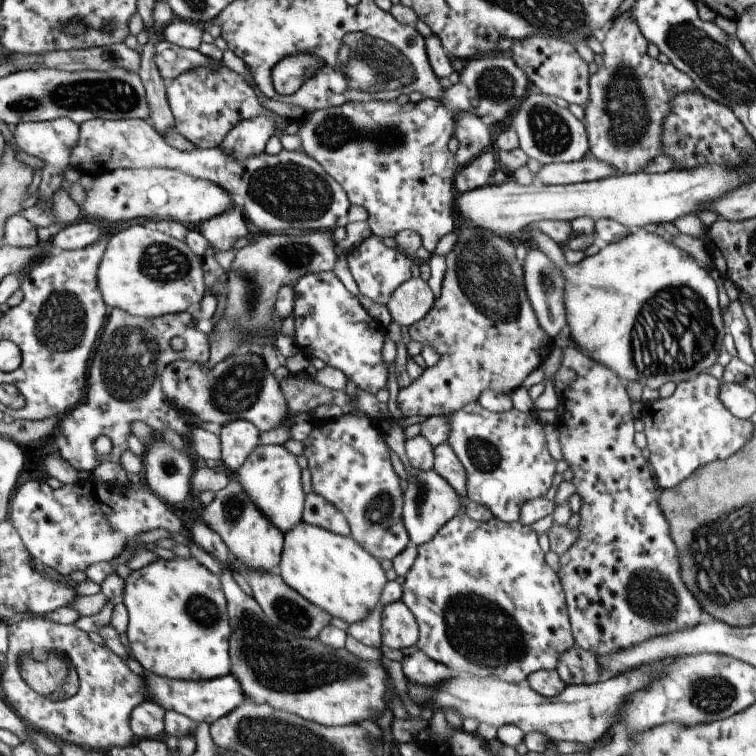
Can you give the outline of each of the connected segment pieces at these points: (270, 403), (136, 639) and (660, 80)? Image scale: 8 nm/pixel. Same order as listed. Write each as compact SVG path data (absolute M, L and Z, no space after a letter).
M256 354L230 356L217 362L214 368L176 360L166 366L160 380L166 398L170 398L178 410L196 416L200 422L224 426L232 420L242 419L264 432L282 426L290 416L278 380L266 367L265 359Z
M194 556L159 557L156 562L132 571L124 582L122 596L129 616L126 636L130 652L145 670L164 678L185 681L205 681L230 675L229 640L233 626L230 626L222 583L217 574L204 567Z
M632 8L624 10L601 35L604 54L597 59L596 73L589 76L590 102L583 119L590 144L588 156L622 173L644 170L648 162L662 155L662 122L670 112L672 98L686 90L697 90L688 74L646 53L649 42L632 18Z

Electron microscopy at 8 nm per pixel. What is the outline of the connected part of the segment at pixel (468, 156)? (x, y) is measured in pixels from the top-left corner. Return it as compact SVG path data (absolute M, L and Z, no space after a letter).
M456 112L454 122L456 128L453 137L459 142L454 158L457 168L460 169L470 164L476 156L480 156L490 146L492 136L488 129L488 120L483 120L475 114Z

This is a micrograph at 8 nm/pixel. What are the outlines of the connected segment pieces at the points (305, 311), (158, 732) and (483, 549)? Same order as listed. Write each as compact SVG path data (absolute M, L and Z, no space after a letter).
M320 271L304 274L294 285L294 324L295 342L306 356L320 358L324 364L342 370L348 380L352 380L359 390L376 395L378 390L388 384L388 366L382 360L382 348L385 334L382 325L368 315L362 307L356 293L349 291L334 271Z
M144 701L138 704L130 712L130 730L138 738L156 738L160 739L166 736L164 714L162 706L150 701Z
M465 507L460 508L454 518L444 524L430 542L417 546L416 560L412 564L410 572L405 574L402 590L403 595L400 600L414 614L419 626L419 638L416 648L422 650L434 662L446 665L460 675L490 676L490 678L498 678L498 680L504 680L504 682L510 682L510 684L519 683L539 670L556 670L558 660L562 658L562 654L568 652L575 645L566 606L566 597L564 596L560 578L546 564L545 553L540 548L537 533L519 520L516 522L504 522L492 517L488 522L476 522L467 515Z

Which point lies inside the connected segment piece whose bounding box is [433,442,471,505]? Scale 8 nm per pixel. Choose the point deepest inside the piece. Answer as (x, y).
(446, 463)

